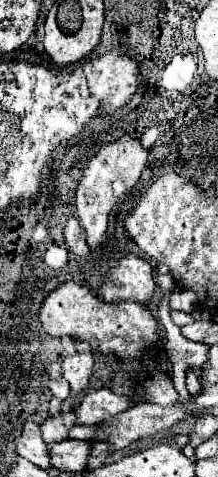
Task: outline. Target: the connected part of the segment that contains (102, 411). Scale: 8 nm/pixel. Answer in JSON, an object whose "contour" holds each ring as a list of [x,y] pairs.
{"contour":[[[98,389],[88,391],[82,401],[76,405],[76,425],[92,425],[100,423],[108,417],[118,415],[120,411],[126,411],[130,407],[128,399],[124,395],[116,395],[110,389]]]}

